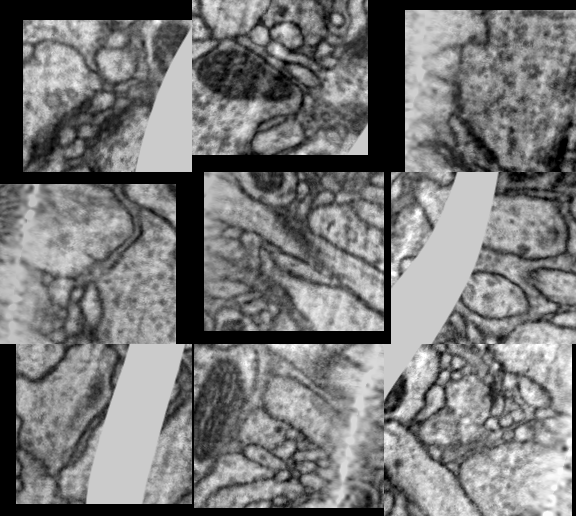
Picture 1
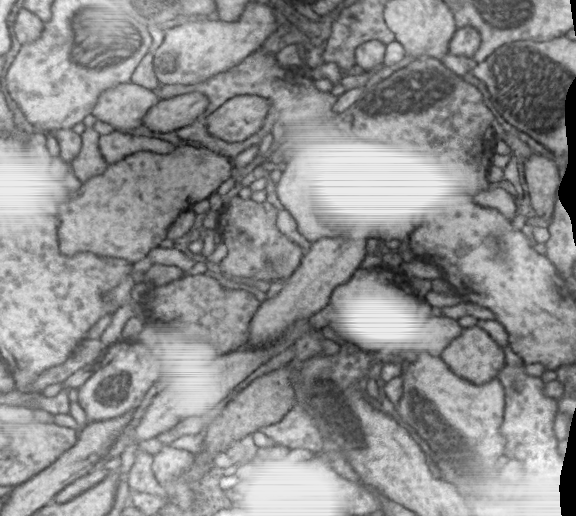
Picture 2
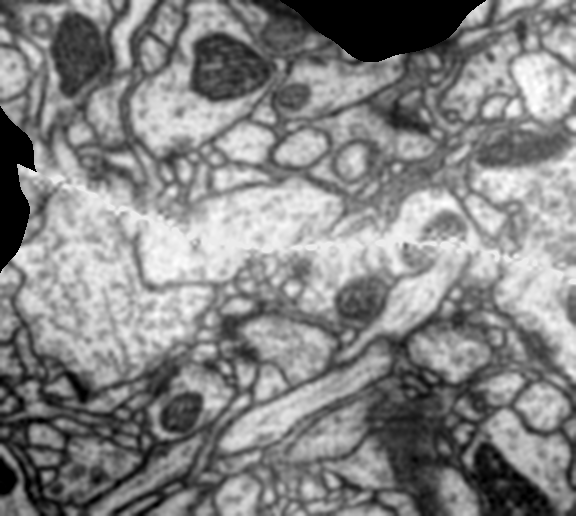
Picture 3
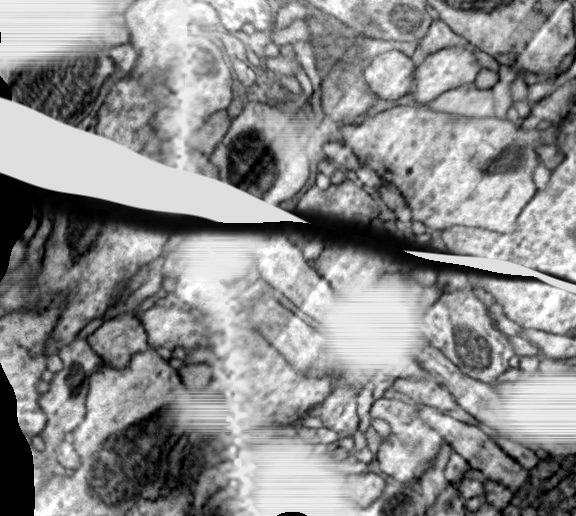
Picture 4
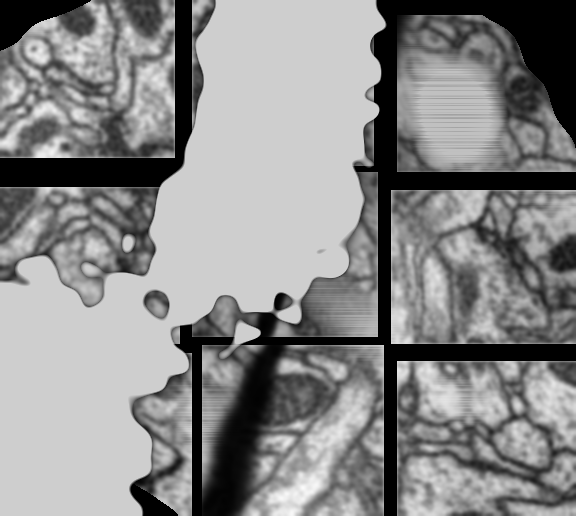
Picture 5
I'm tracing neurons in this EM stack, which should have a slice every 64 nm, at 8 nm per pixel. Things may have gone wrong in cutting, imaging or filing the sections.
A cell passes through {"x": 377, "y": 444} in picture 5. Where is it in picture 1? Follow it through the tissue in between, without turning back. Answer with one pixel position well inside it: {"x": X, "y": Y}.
{"x": 117, "y": 66}

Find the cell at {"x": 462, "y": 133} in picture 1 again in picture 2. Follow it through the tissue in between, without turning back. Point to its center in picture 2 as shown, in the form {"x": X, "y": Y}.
{"x": 95, "y": 332}

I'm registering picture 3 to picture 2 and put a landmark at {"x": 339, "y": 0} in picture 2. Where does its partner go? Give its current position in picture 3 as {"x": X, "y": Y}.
{"x": 465, "y": 50}

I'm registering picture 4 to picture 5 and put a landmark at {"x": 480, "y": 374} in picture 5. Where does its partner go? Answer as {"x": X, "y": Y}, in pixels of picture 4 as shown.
{"x": 206, "y": 337}

